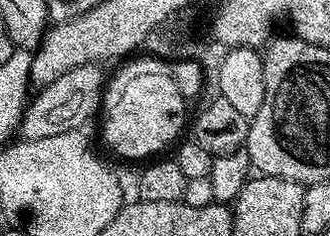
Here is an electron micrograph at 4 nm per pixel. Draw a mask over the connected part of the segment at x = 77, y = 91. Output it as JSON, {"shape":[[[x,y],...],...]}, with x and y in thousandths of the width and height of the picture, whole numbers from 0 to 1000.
{"shape":[[[248,275],[245,284],[233,284],[221,301],[197,301],[197,318],[185,318],[185,335],[161,335],[161,352],[148,352],[145,360],[127,364],[115,381],[118,394],[91,415],[88,441],[82,445],[73,487],[70,513],[61,517],[52,564],[67,593],[76,597],[97,597],[100,589],[148,589],[148,572],[185,572],[188,564],[224,564],[230,555],[248,551],[255,542],[252,525],[261,521],[264,508],[273,504],[276,492],[291,492],[294,466],[303,458],[306,445],[306,415],[318,390],[318,322],[312,326],[309,288],[300,275]]]}

